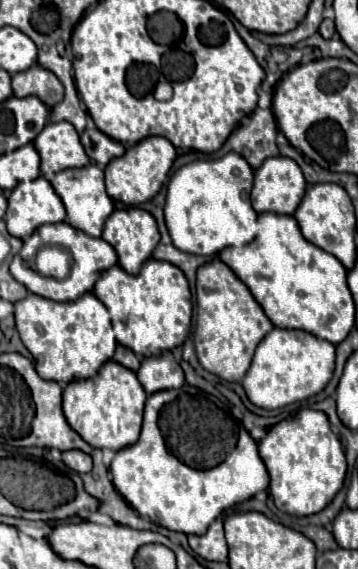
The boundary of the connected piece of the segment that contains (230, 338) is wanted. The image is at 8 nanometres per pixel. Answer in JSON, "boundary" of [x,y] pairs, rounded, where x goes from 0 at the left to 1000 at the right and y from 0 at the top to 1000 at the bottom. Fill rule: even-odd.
{"boundary":[[[617,455],[550,473],[550,571],[545,617],[556,638],[628,670],[673,670],[690,656],[712,610],[763,578],[763,568],[701,518],[696,504]]]}

